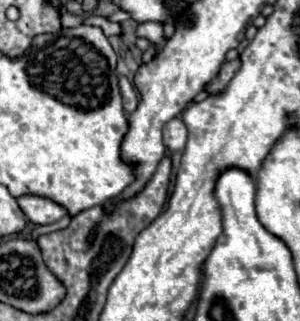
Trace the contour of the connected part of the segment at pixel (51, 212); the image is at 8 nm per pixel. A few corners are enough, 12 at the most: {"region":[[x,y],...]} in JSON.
{"region":[[24,195],[17,201],[28,221],[48,225],[66,209],[48,197]]}

